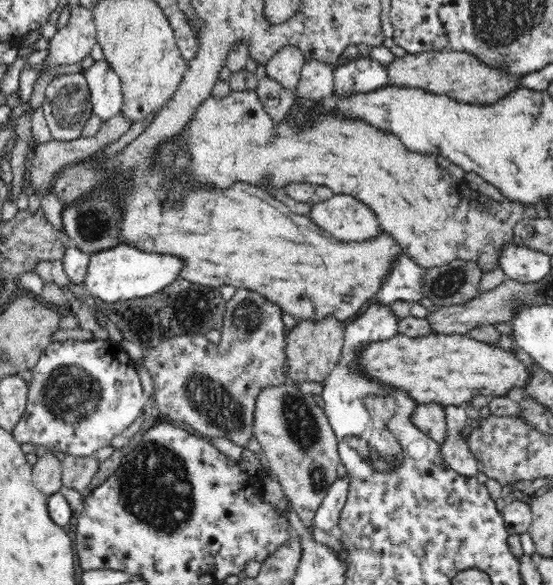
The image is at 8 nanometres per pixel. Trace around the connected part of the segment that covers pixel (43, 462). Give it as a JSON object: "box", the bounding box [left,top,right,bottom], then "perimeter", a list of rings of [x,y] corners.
{"box":[32,450,63,497],"perimeter":[[[51,450],[37,459],[32,466],[32,473],[34,486],[48,497],[63,487],[61,462]]]}

